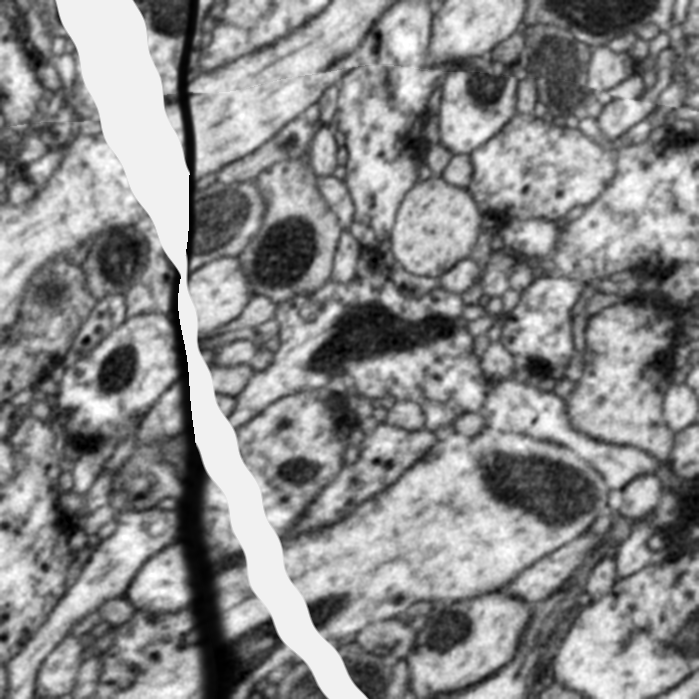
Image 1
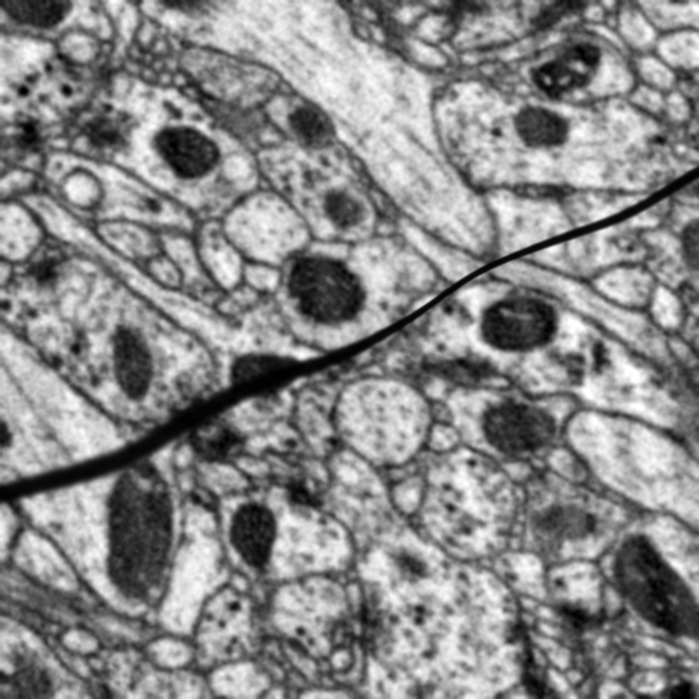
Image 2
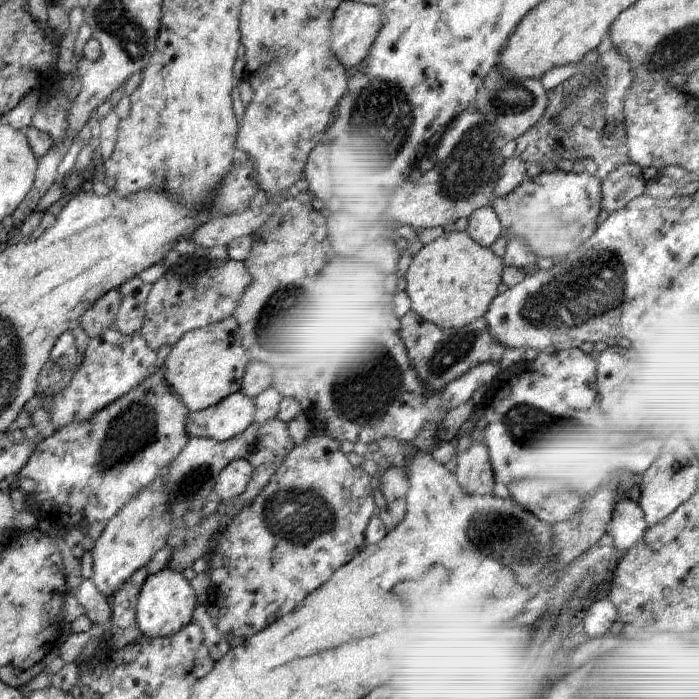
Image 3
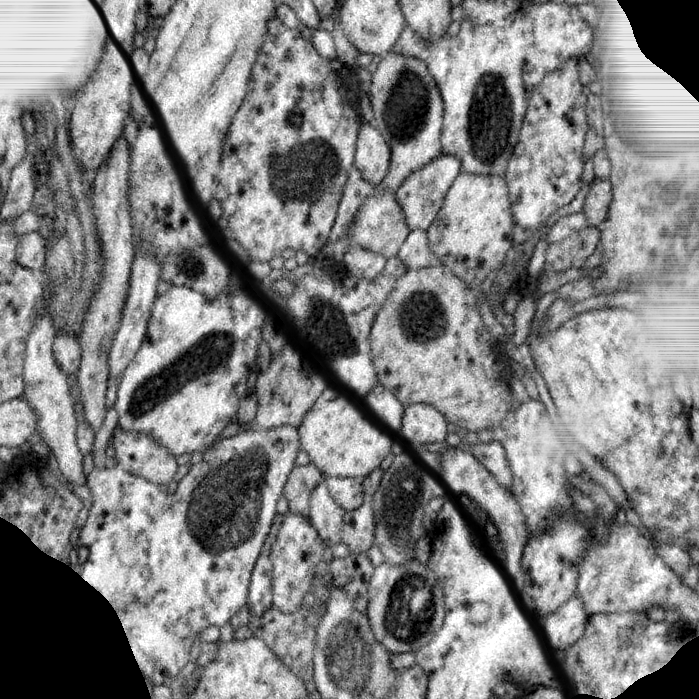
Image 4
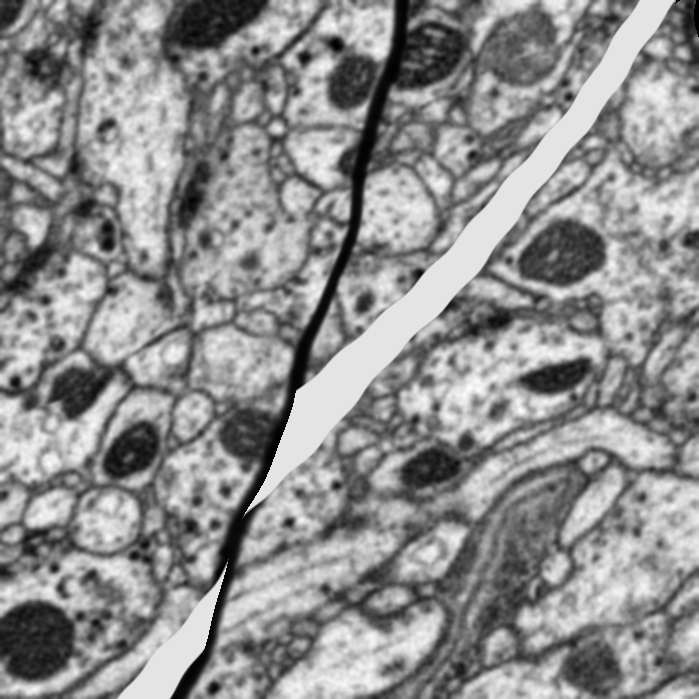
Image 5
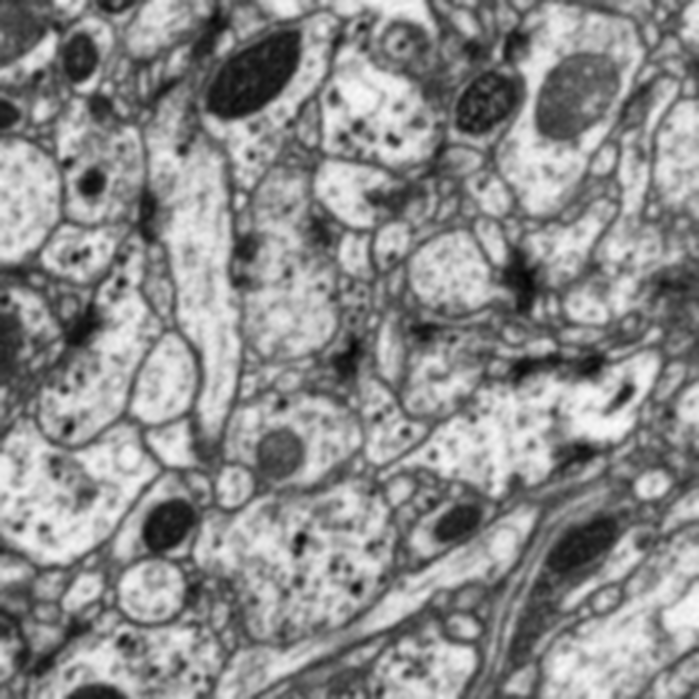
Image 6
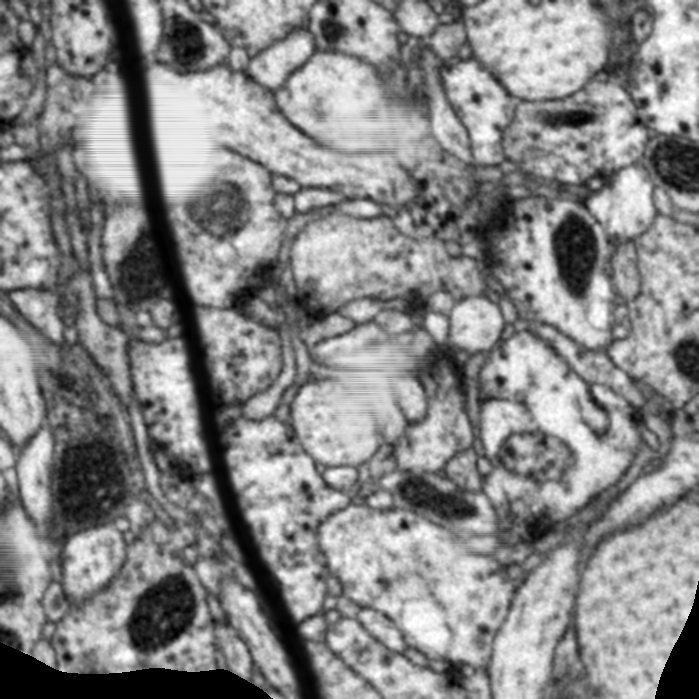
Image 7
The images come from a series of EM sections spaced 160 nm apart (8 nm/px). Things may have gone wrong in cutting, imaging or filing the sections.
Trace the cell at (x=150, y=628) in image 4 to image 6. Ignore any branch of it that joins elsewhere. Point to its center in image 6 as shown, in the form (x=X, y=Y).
(x=638, y=268)

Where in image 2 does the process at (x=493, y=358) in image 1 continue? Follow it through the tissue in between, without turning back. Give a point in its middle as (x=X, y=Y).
(x=221, y=478)

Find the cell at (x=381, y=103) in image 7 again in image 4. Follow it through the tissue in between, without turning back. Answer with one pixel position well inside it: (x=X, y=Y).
(x=471, y=235)

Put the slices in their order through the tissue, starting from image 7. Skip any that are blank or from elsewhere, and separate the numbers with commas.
7, 6, 5, 4, 3, 2, 1

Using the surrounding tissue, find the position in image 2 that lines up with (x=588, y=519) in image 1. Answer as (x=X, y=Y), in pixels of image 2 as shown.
(x=121, y=621)

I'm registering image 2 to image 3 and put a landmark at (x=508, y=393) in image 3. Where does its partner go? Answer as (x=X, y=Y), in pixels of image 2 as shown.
(x=286, y=494)

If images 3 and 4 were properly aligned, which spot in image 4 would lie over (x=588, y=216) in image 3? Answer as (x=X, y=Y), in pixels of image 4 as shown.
(x=269, y=563)

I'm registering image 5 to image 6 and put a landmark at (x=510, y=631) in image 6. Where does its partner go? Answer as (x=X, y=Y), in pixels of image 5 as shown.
(x=466, y=597)

